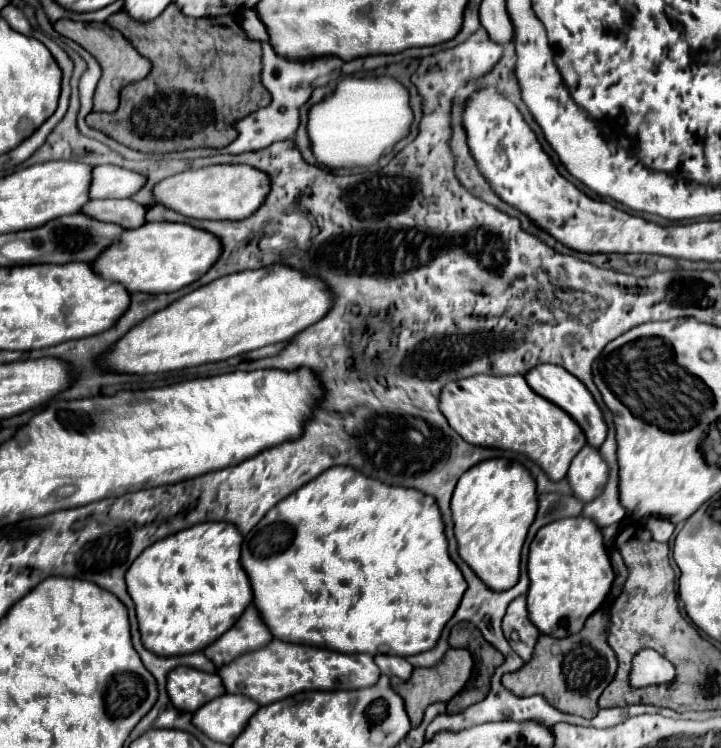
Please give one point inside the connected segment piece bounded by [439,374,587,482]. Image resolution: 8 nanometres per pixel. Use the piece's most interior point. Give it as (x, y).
(502, 412)

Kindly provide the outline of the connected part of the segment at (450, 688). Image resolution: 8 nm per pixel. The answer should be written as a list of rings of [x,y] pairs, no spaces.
[[[449,648],[439,664],[435,664],[431,668],[415,668],[407,682],[403,682],[399,678],[391,678],[391,688],[403,698],[405,710],[407,710],[409,720],[411,720],[411,726],[417,728],[421,724],[423,712],[425,712],[425,708],[429,704],[449,702],[465,686],[465,682],[471,676],[471,670],[473,670],[471,654],[467,650],[463,650],[463,648]]]

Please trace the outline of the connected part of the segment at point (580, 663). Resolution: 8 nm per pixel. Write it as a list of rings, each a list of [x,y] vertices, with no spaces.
[[[603,610],[591,614],[581,632],[567,638],[539,636],[533,650],[533,658],[517,672],[503,676],[503,686],[515,696],[535,696],[541,694],[551,706],[565,714],[593,718],[599,712],[597,700],[605,686],[613,680],[615,654],[611,652],[607,640],[607,614]]]

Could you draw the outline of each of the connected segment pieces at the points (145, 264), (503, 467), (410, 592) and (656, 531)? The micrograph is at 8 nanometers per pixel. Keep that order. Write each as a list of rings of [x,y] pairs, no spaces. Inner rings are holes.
[[[147,222],[135,230],[125,230],[111,248],[105,248],[93,260],[91,266],[99,276],[123,284],[129,294],[161,294],[195,282],[211,264],[215,264],[215,256],[219,256],[219,240],[209,232],[177,222]]]
[[[505,458],[483,460],[483,464],[469,468],[459,478],[459,484],[451,498],[451,512],[453,512],[453,522],[455,522],[455,538],[459,544],[459,556],[471,566],[471,570],[483,580],[483,584],[487,584],[489,590],[501,592],[501,590],[513,588],[519,580],[521,546],[537,514],[535,480],[531,478],[529,470],[523,464],[505,460]]]
[[[335,466],[329,472],[323,472],[285,500],[281,500],[263,520],[245,536],[241,546],[241,564],[249,576],[251,588],[253,588],[253,604],[263,616],[263,622],[271,630],[273,638],[279,638],[283,642],[297,642],[297,644],[311,644],[319,648],[337,650],[343,654],[395,654],[395,656],[411,656],[417,652],[431,650],[431,646],[437,644],[441,630],[449,622],[449,618],[455,614],[455,608],[459,606],[459,600],[467,588],[463,576],[459,576],[459,568],[447,554],[447,540],[443,532],[443,520],[441,512],[437,508],[437,502],[433,496],[427,496],[419,490],[411,488],[399,488],[399,486],[387,486],[379,480],[371,480],[363,476],[361,472],[347,468],[347,466]]]
[[[649,518],[647,520],[647,530],[651,532],[651,536],[657,542],[667,542],[673,534],[673,524],[669,520],[661,520],[661,518]]]

